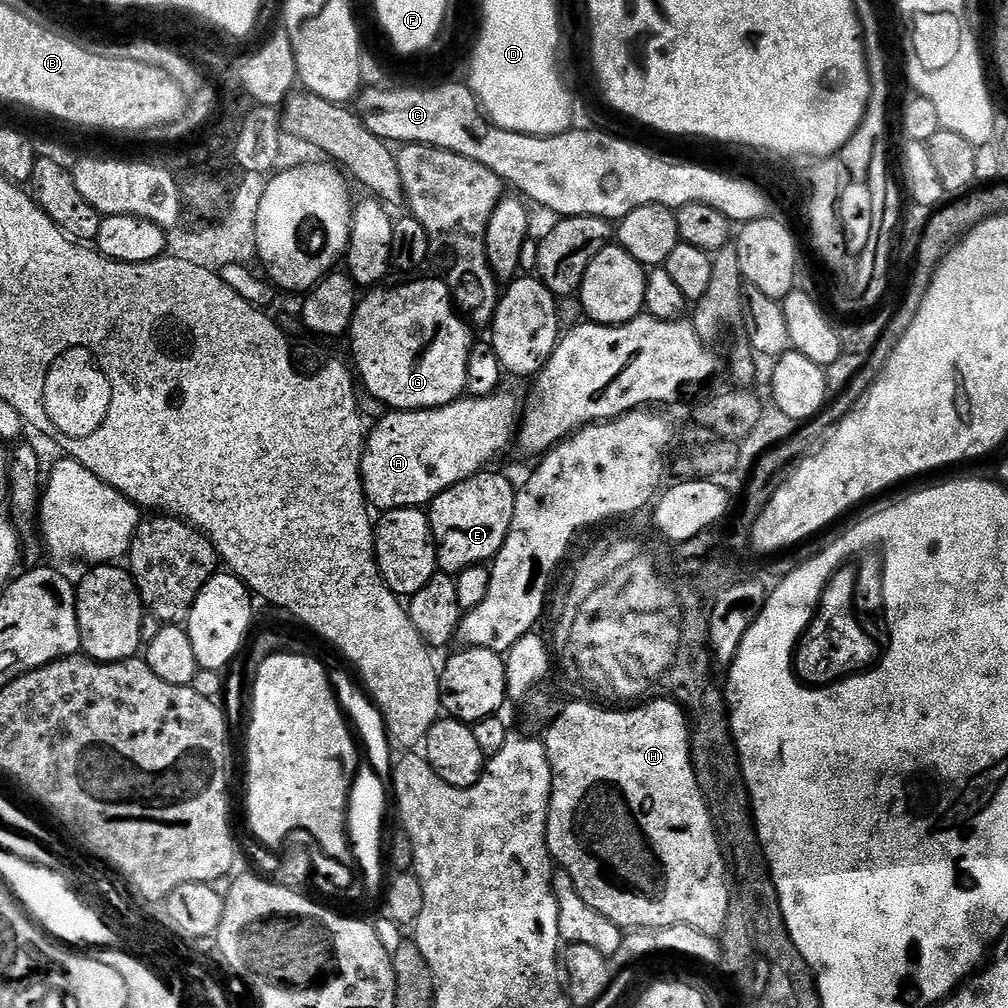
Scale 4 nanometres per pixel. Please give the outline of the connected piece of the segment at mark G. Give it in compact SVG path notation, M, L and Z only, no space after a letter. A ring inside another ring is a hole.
M420 278L409 279L412 280L409 284L396 289L373 287L369 291L372 293L357 303L350 329L352 356L356 359L354 368L363 391L380 399L388 410L397 412L441 408L461 399L466 392L466 372L474 343L473 329L469 321L458 311L452 299L452 291L443 279L416 279Z

